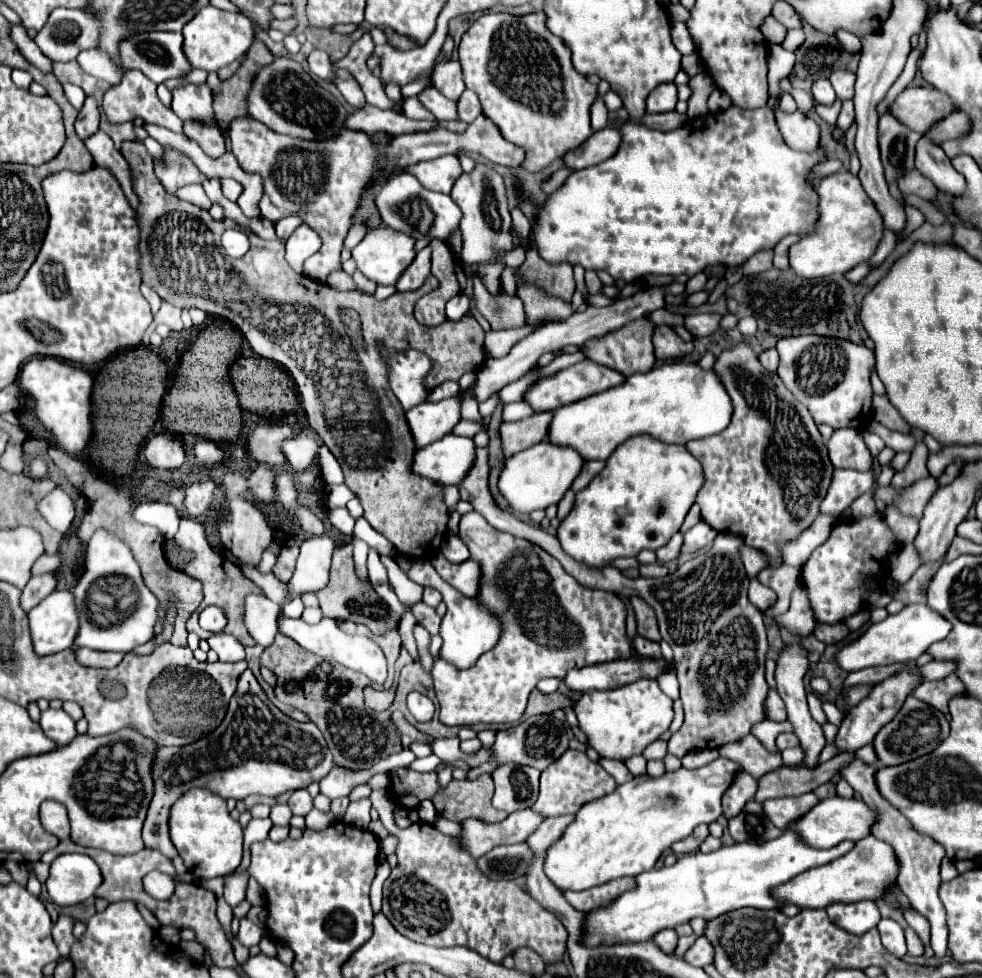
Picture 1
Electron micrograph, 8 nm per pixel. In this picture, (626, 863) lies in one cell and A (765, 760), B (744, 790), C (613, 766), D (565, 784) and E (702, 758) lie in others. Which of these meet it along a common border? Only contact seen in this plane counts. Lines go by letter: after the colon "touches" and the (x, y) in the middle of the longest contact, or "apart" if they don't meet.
A: touches (731, 760)
B: touches (726, 789)
C: touches (626, 781)
D: touches (596, 799)
E: touches (699, 766)

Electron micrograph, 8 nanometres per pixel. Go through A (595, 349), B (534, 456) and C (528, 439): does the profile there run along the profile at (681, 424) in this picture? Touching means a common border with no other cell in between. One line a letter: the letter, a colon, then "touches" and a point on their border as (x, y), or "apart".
A: touches (641, 372)
B: touches (566, 446)
C: touches (548, 425)

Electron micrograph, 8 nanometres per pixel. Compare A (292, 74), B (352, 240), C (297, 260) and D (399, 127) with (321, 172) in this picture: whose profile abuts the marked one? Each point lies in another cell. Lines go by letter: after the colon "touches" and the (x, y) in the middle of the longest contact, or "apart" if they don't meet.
A: touches (290, 134)
B: touches (346, 235)
C: touches (319, 244)
D: touches (355, 129)

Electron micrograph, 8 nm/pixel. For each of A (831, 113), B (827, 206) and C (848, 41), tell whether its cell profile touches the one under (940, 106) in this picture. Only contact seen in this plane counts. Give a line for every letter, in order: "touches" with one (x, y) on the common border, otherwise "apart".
A: apart
B: apart
C: apart

